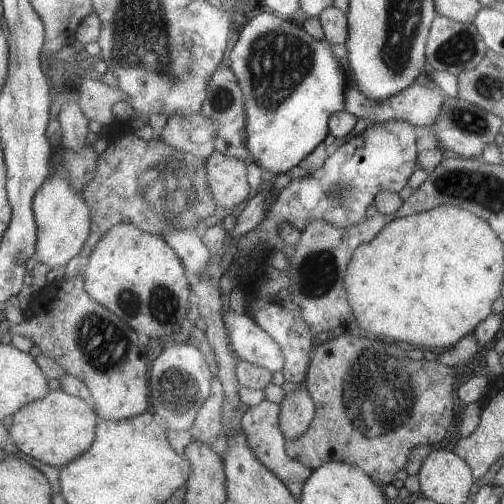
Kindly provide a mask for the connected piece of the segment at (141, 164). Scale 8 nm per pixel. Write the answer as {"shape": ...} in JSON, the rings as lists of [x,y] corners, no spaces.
{"shape":[[[116,126],[112,129],[112,137],[107,149],[98,158],[96,177],[88,182],[83,195],[92,208],[92,230],[88,241],[84,244],[85,249],[80,252],[84,261],[89,260],[94,248],[99,241],[117,223],[132,223],[150,233],[163,234],[167,227],[177,229],[195,229],[205,222],[207,216],[220,211],[217,201],[214,200],[208,181],[208,162],[197,155],[179,150],[167,144],[161,137],[144,140],[137,138],[131,129]]]}

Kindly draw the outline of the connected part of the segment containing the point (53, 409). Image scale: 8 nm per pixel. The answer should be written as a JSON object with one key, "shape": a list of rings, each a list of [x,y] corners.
{"shape":[[[51,391],[14,414],[11,441],[25,454],[60,470],[93,446],[98,421],[99,414],[92,402],[65,391]]]}

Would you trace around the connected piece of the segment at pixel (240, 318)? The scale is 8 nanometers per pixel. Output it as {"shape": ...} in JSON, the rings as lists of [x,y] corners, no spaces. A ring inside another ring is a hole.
{"shape":[[[229,307],[224,312],[224,323],[239,359],[273,372],[283,370],[286,356],[281,345],[247,312],[238,314]]]}

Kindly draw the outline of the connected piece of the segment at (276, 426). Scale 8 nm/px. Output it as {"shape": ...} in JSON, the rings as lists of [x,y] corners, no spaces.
{"shape":[[[265,398],[258,405],[249,408],[242,418],[242,428],[248,436],[248,443],[257,455],[257,458],[280,479],[283,479],[299,500],[307,479],[313,474],[306,464],[290,457],[286,449],[286,436],[284,435],[282,424],[280,423],[281,405]]]}

